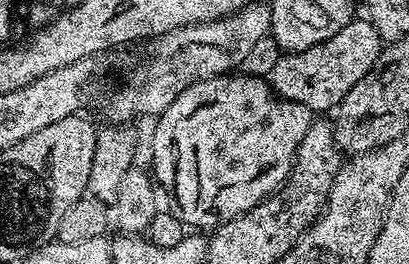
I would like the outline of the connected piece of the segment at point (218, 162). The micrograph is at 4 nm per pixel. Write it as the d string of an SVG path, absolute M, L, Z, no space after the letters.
M231 72L200 80L184 88L184 92L168 104L166 111L157 115L154 139L150 142L153 181L174 197L173 209L187 227L217 228L223 222L256 208L262 199L271 197L286 185L294 168L300 140L304 140L304 132L308 132L311 121L312 111L307 106L277 97L266 78Z

